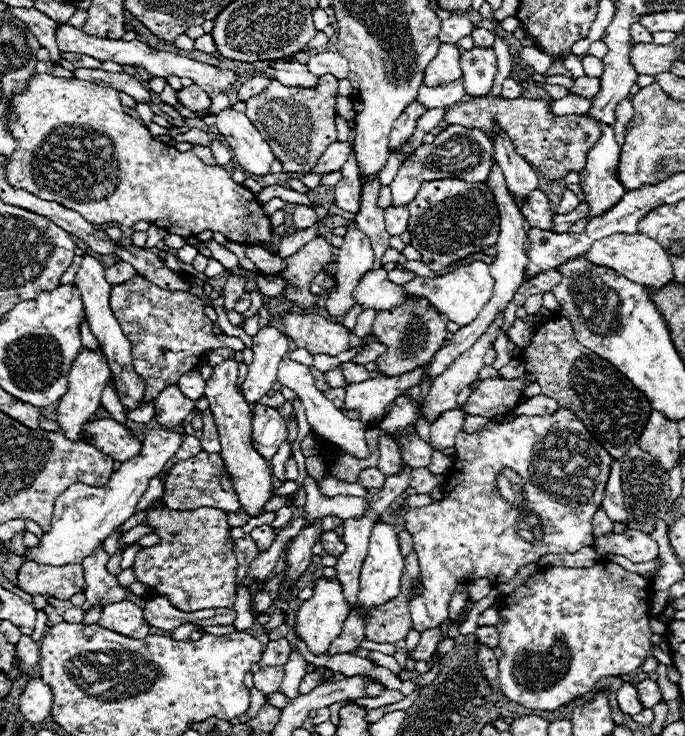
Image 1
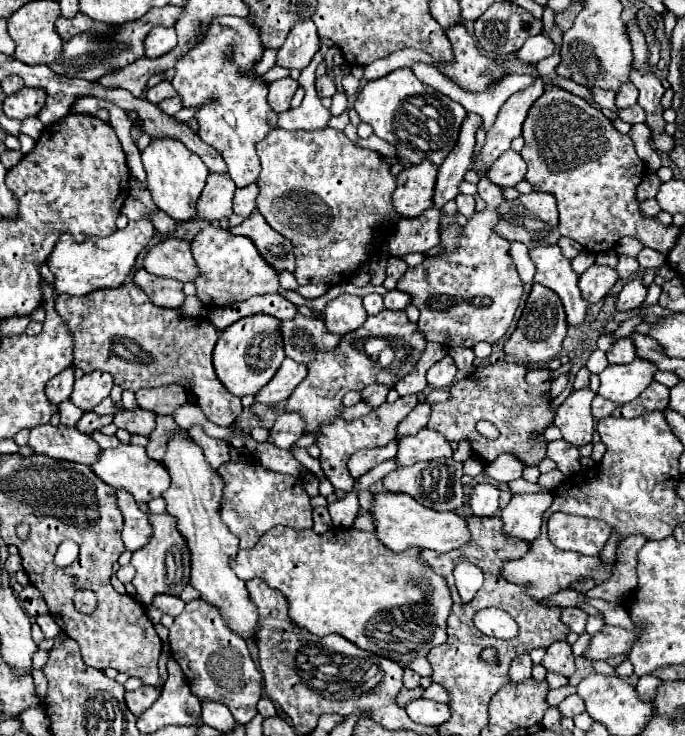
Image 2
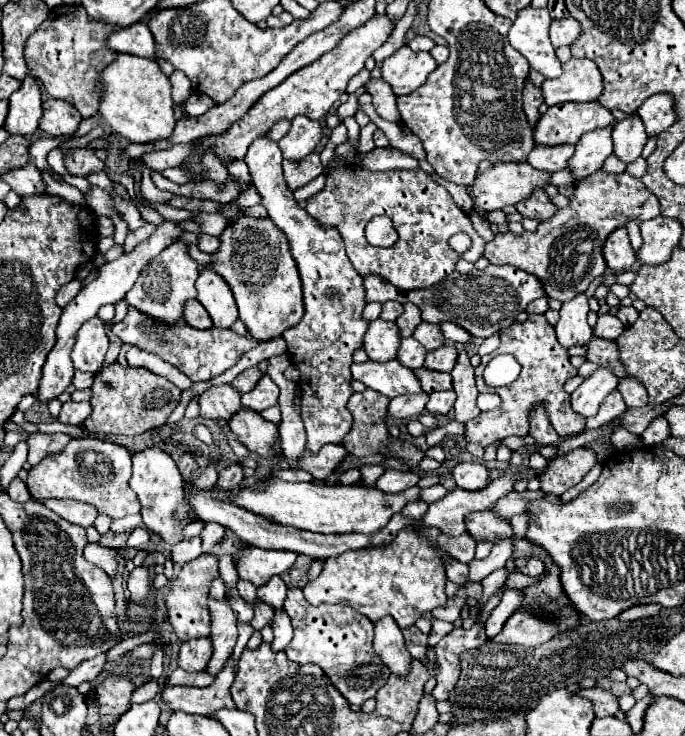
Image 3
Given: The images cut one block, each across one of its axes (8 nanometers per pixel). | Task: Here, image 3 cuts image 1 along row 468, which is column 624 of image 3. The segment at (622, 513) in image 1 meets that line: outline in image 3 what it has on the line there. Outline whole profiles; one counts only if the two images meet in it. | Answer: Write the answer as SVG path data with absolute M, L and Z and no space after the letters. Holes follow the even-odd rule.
M640 604L640 606L632 606L630 610L624 610L624 612L618 616L618 620L628 622L628 620L638 620L638 618L654 616L654 614L658 614L660 608L662 608L660 604Z

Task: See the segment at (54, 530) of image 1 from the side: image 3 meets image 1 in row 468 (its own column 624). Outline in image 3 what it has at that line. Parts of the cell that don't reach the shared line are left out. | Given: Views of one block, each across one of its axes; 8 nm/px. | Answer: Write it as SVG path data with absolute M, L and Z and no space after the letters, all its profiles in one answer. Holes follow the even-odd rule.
M632 114L632 116L626 116L624 120L616 122L614 130L612 130L612 140L614 140L614 154L622 162L628 164L628 162L636 160L648 140L640 116Z

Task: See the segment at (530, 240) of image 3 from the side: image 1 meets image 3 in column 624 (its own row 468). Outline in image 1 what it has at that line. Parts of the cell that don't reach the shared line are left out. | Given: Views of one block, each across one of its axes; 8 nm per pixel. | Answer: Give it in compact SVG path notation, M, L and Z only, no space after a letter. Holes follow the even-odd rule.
M200 452L188 460L180 460L168 474L166 486L164 486L164 498L168 500L170 510L196 510L196 508L218 508L224 512L236 512L240 510L238 494L232 486L232 482L226 478L224 460L220 454L208 454Z

